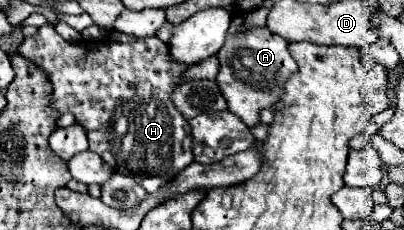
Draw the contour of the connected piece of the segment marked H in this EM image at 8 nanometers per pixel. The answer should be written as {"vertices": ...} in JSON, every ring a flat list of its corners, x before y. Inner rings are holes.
{"vertices":[[46,22,36,36,24,38,24,42,18,46,18,52,48,72,54,86,54,108,60,112,72,112,76,122,88,130,90,150,112,164,116,172,136,178,146,192,156,192,180,170,192,164,192,136,188,132,188,122,180,116,180,112,176,112,176,108,172,108,170,100,172,88,180,84,186,68,180,68,180,64,168,64,168,48,156,36,134,38,112,32,110,38,96,46,80,42,72,44,54,30,54,24]]}

